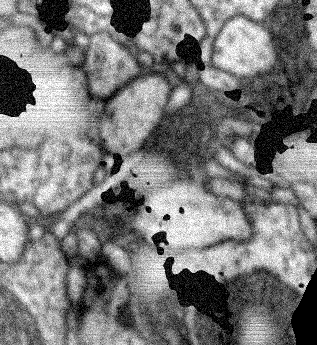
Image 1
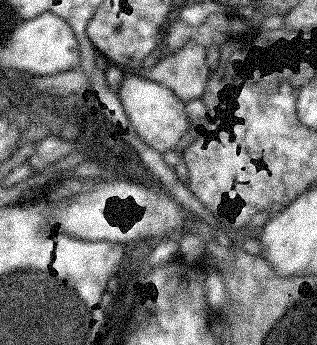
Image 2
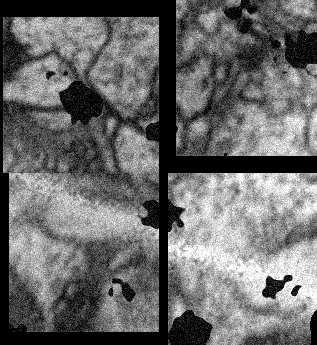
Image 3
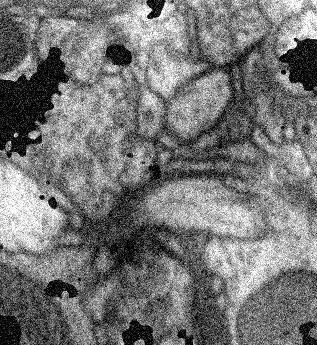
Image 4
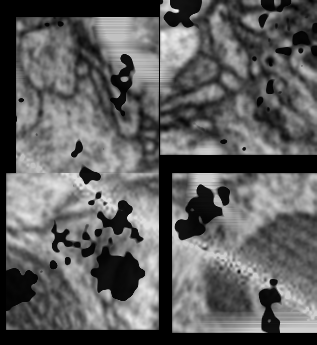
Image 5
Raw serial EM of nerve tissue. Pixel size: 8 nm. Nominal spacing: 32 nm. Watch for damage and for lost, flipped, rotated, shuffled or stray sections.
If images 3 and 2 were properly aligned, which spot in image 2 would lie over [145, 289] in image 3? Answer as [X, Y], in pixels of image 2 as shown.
[186, 282]

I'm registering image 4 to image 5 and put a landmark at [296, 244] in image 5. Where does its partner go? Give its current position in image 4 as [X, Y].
[298, 301]

